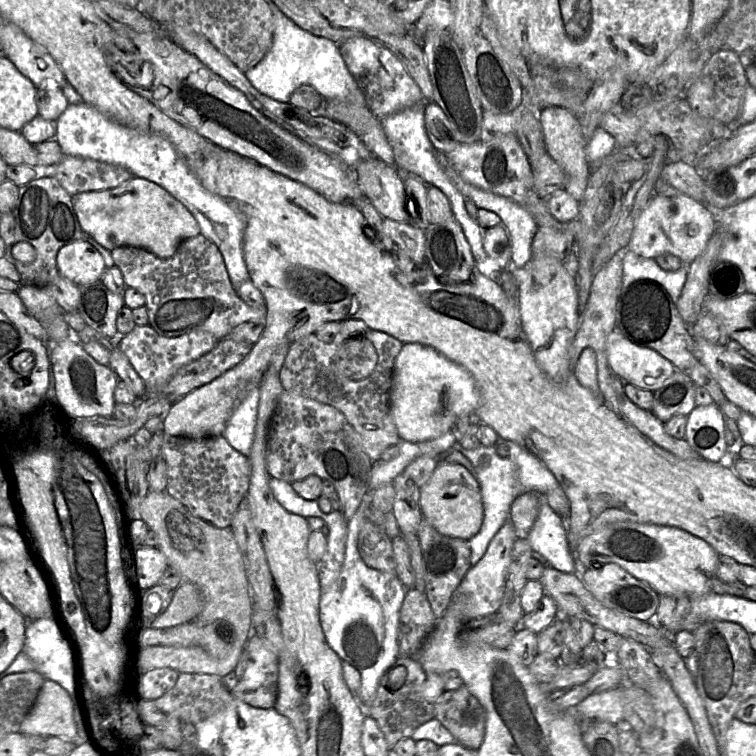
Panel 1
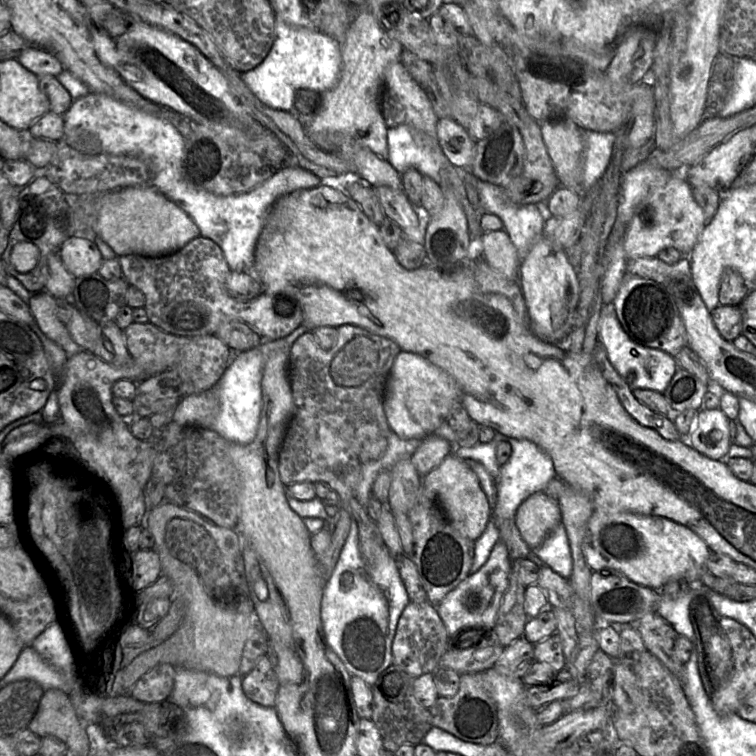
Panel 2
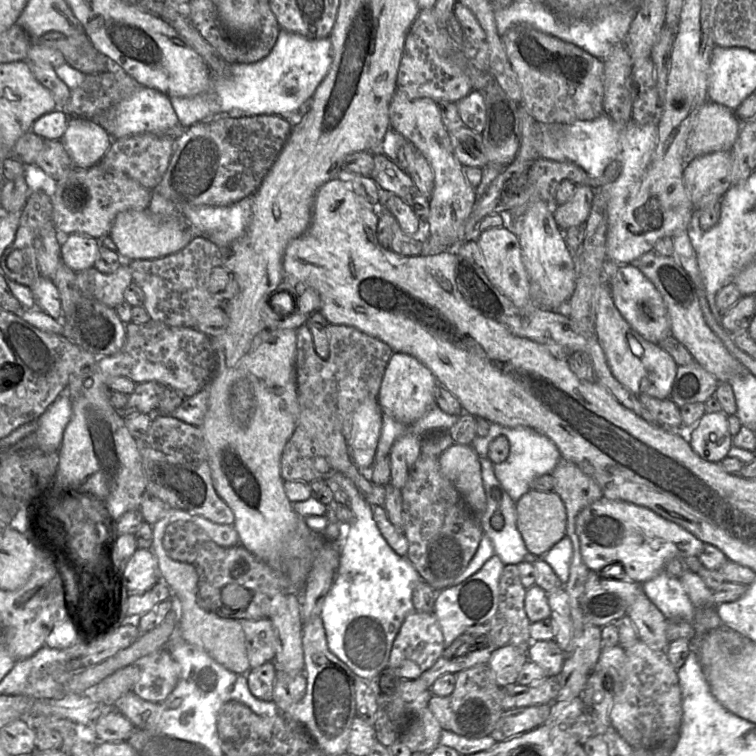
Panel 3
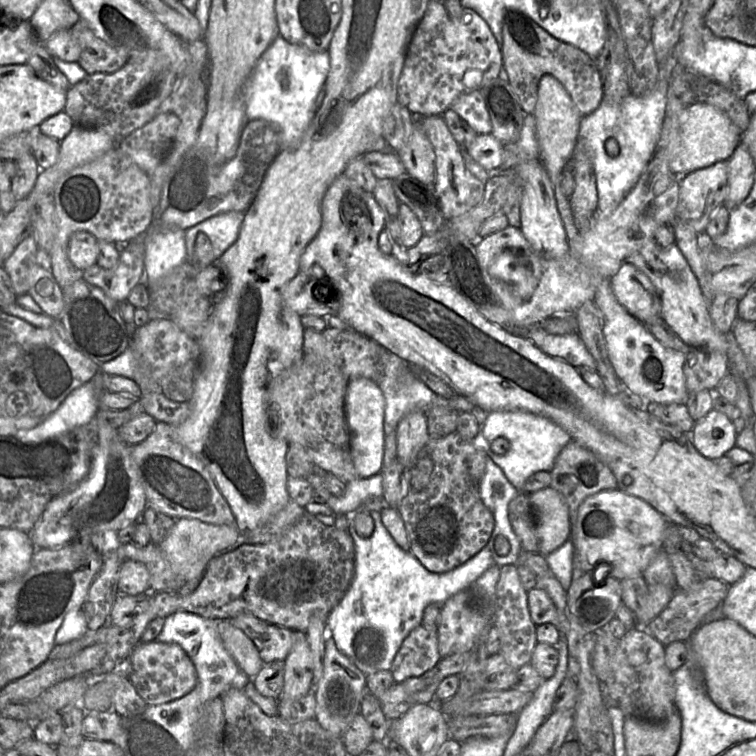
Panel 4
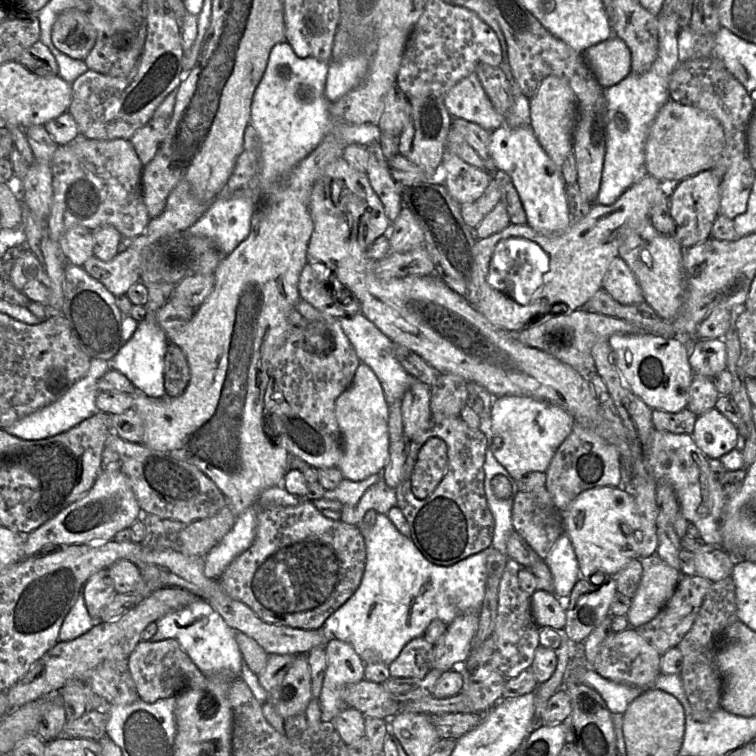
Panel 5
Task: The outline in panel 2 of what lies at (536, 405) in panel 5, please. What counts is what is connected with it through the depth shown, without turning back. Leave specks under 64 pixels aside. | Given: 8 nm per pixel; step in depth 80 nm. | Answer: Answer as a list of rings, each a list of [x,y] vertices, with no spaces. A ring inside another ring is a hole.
[[[508,436],[506,442],[511,445],[512,453],[509,461],[500,468],[494,519],[505,518],[505,516],[509,516],[509,519],[515,519],[516,510],[522,501],[535,492],[543,492],[548,482],[556,477],[552,459],[535,443]]]

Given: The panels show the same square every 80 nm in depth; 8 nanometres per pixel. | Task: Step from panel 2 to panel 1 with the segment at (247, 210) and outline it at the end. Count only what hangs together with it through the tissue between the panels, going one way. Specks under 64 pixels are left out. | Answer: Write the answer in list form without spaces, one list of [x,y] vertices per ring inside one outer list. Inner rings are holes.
[[[66,82],[62,91],[69,105],[56,123],[55,138],[64,156],[74,156],[115,164],[128,169],[133,177],[149,180],[168,191],[195,217],[200,233],[212,241],[222,254],[235,290],[249,279],[244,259],[245,218],[230,201],[209,192],[190,171],[172,143],[157,134],[148,134],[124,126],[96,108],[82,102],[81,96]]]

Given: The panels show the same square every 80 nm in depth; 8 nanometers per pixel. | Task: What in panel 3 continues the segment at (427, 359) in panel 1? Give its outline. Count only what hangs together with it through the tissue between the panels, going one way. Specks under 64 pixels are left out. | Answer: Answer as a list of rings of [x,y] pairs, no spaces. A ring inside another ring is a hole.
[[[394,352],[385,371],[378,402],[384,415],[411,425],[436,405],[437,385],[436,377],[418,359],[409,354]]]

